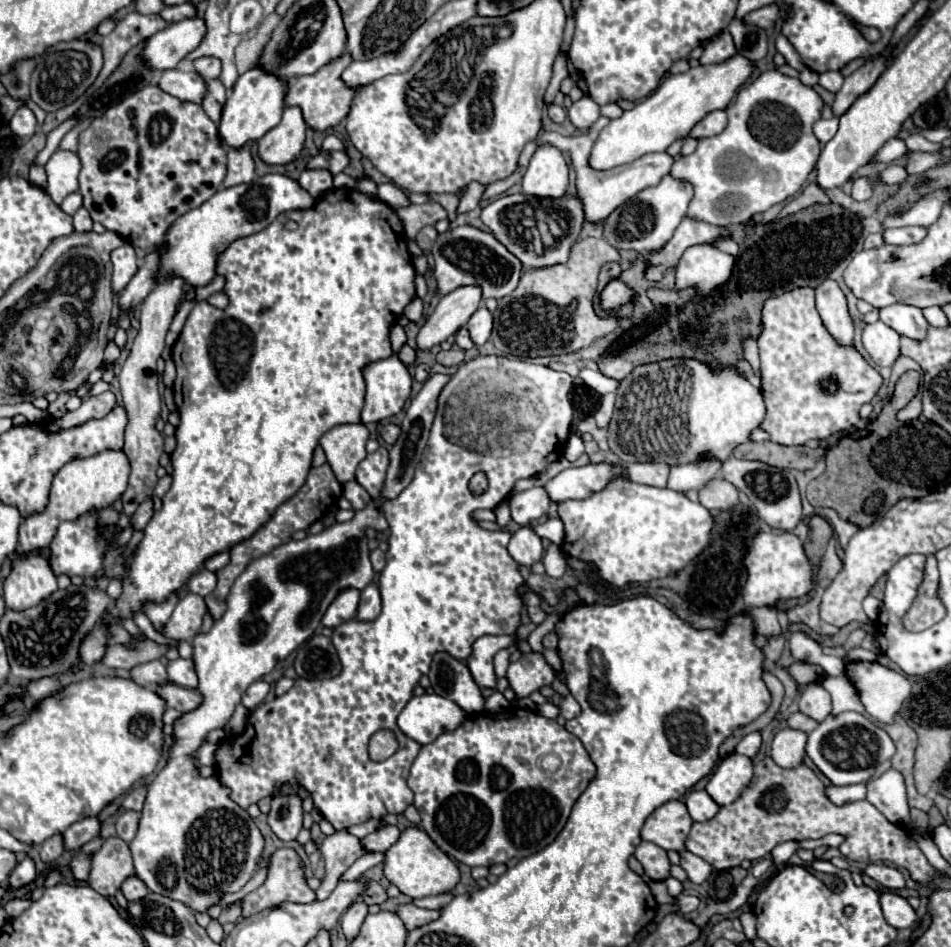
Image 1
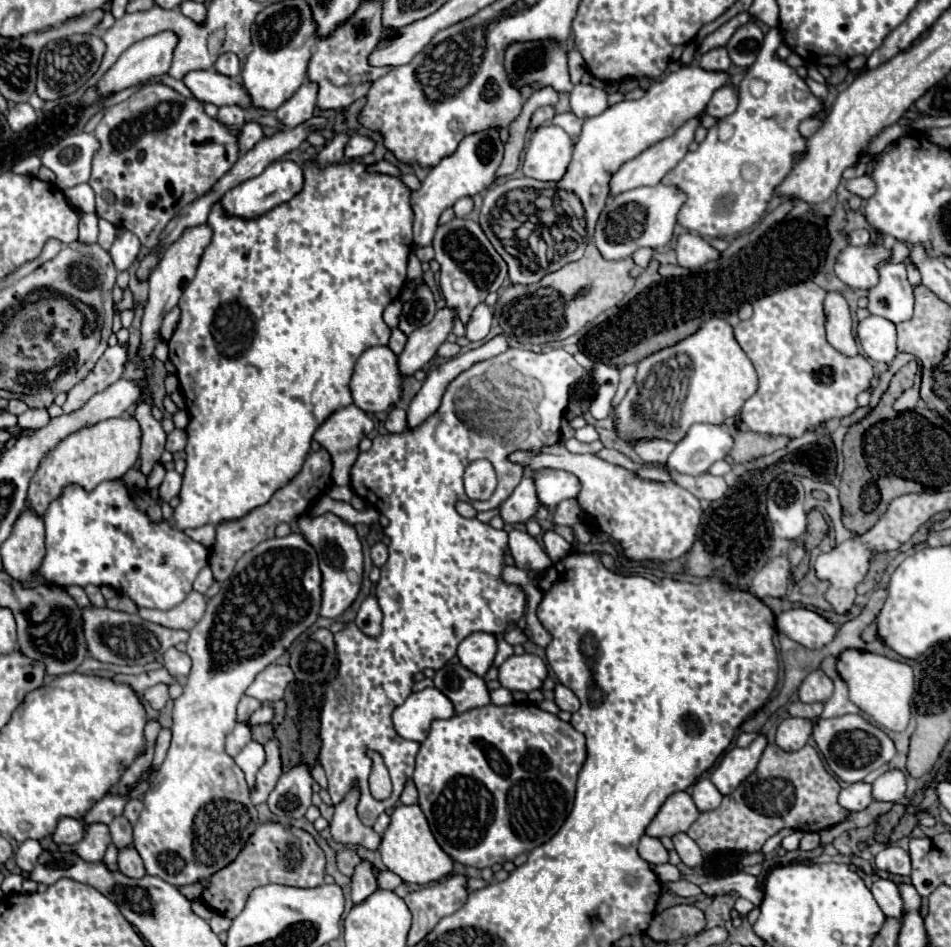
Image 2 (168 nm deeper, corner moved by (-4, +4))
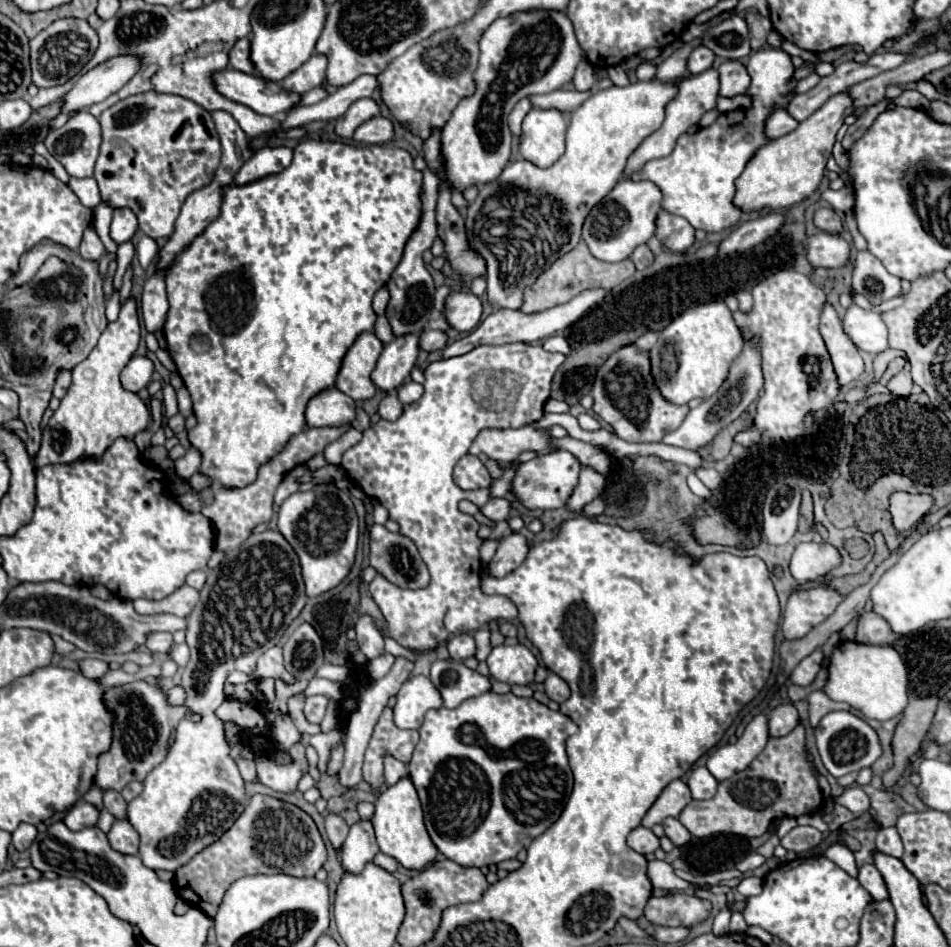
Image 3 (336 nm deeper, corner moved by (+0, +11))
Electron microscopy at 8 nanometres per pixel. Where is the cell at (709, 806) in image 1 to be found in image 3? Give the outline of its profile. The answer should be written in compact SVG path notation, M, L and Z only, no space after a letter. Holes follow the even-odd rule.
M695 767L693 771L689 771L687 785L691 789L693 799L705 801L705 799L713 799L713 795L717 793L719 781L707 771L707 767Z

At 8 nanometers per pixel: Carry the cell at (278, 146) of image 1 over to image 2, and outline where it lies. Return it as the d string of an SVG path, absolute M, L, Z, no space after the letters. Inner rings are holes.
M305 80L301 88L287 100L283 102L275 114L285 126L299 126L301 122L309 120L315 112L315 98L317 98L317 82Z

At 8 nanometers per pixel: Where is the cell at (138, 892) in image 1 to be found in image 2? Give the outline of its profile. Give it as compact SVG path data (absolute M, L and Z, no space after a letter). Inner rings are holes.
M125 846L119 850L119 870L125 874L125 876L131 876L131 878L143 878L145 876L145 868L143 868L143 860L139 856L139 852L133 848L133 846Z

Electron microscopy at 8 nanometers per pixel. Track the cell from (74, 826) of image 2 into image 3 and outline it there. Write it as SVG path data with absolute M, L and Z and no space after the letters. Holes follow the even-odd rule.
M77 803L63 819L63 823L71 829L71 831L81 831L85 827L93 827L97 823L97 817L99 817L99 811L89 805L89 803Z

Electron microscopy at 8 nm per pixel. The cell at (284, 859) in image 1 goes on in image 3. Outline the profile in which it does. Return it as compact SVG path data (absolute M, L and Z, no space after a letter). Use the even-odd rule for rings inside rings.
M255 795L233 827L221 835L221 839L175 871L175 887L189 905L199 907L213 917L233 881L257 873L313 877L323 867L325 859L325 843L313 819L305 811L267 795Z

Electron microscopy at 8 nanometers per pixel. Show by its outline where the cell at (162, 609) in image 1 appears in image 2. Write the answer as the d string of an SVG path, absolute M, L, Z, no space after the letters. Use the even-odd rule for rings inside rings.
M121 478L105 480L95 490L87 492L79 484L69 484L63 488L61 496L49 504L43 514L47 538L45 538L45 556L37 570L37 578L43 582L67 588L67 586L111 586L115 592L129 596L139 608L157 608L169 610L185 600L191 592L191 586L203 566L209 560L209 548L201 542L191 540L183 530L171 526L167 520L151 522L149 516L137 510L129 490Z

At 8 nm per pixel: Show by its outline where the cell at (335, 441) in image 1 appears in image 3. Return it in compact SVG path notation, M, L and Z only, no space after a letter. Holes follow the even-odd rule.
M335 387L315 395L305 411L307 427L343 427L353 423L355 415L355 401Z

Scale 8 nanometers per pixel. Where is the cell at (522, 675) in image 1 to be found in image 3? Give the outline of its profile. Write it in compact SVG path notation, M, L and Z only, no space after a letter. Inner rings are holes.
M499 645L487 657L491 677L503 683L529 685L533 683L537 659L525 645Z

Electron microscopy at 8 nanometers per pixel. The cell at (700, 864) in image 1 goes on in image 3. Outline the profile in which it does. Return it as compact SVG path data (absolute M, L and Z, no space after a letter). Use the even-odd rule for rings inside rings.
M673 817L665 819L665 821L663 821L663 829L665 829L665 835L667 835L677 847L687 845L687 843L691 841L691 833L681 825L679 819L673 819Z

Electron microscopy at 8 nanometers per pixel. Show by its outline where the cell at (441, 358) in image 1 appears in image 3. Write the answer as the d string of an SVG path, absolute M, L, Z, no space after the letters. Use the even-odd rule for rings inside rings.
M425 329L421 333L421 349L425 351L439 351L445 349L447 345L447 335L443 331L433 331L433 329Z

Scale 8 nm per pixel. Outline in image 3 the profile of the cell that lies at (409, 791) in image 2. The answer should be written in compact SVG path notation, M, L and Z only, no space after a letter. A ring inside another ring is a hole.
M385 757L385 779L387 779L387 785L391 787L393 783L397 783L399 779L403 779L407 775L407 767L405 763L393 759L393 757Z

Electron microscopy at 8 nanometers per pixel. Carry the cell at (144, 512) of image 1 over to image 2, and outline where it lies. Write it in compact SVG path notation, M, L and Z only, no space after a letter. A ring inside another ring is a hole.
M169 470L165 474L165 480L159 486L159 490L161 490L161 502L169 502L171 498L175 498L181 492L181 482L183 482L183 476L177 474L175 470Z

